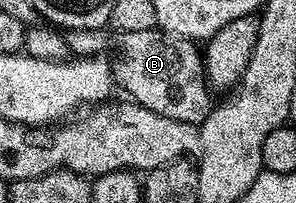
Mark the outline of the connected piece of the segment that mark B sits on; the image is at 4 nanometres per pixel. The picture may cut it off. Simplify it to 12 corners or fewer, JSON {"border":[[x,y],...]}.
{"border":[[157,27],[125,34],[117,86],[156,115],[201,126],[204,57]]}

